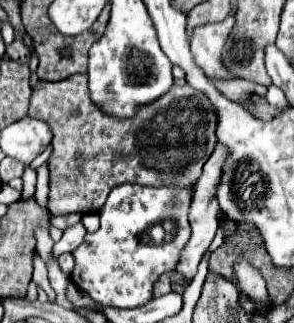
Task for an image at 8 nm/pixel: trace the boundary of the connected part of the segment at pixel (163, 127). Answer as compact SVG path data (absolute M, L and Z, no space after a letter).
M74 74L72 78L66 78L60 82L40 80L32 90L28 116L48 122L54 132L54 140L52 140L54 150L48 158L48 170L50 170L48 208L52 216L64 216L64 214L74 214L74 212L78 214L98 212L100 206L104 206L110 190L122 182L134 182L134 184L144 184L144 186L188 186L192 188L198 182L202 174L202 166L206 164L206 160L210 158L216 146L216 134L214 134L216 112L212 110L204 94L192 90L188 84L172 86L172 90L166 92L160 100L148 106L142 106L134 118L116 120L112 116L102 114L100 108L90 102L86 74Z

